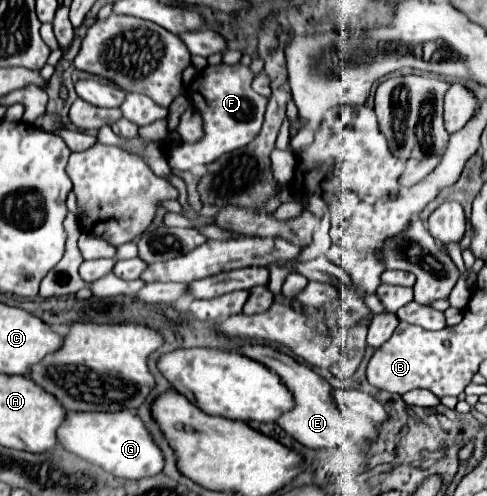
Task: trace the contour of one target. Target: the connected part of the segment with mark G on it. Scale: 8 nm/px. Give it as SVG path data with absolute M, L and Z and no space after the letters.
M68 411L66 419L56 431L58 445L88 463L102 467L104 471L122 479L144 479L162 471L164 457L152 437L146 433L142 421L132 411L116 413L76 413Z

